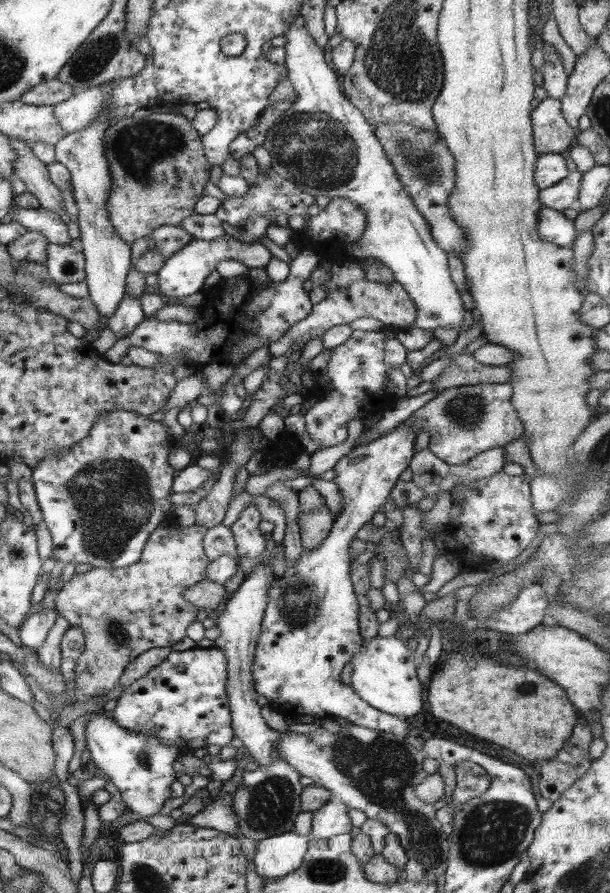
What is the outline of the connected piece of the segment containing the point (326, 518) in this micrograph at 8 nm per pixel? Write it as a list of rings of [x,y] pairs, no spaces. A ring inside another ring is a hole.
[[[324,504],[322,509],[308,510],[300,513],[300,519],[297,519],[297,521],[300,527],[304,551],[313,550],[314,547],[324,540],[324,537],[328,535],[334,524],[332,512],[326,504]]]

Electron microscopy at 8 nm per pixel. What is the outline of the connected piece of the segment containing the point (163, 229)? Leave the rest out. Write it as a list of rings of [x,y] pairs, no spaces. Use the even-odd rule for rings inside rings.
[[[164,225],[152,231],[147,237],[140,237],[131,244],[132,268],[157,274],[164,261],[176,254],[193,236],[181,226]]]

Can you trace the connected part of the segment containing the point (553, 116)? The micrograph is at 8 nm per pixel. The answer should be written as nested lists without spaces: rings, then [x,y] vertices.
[[[542,100],[531,113],[533,140],[536,153],[562,153],[572,146],[580,130],[569,126],[561,112],[560,100]]]

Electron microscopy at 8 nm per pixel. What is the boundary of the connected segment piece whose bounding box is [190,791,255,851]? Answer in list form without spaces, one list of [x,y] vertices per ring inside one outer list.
[[[230,792],[216,801],[212,800],[203,810],[192,816],[190,822],[200,828],[212,828],[226,832],[240,840],[243,851],[252,851],[255,849],[255,842],[245,838],[237,828],[236,813],[232,809],[232,798],[234,798],[235,792]]]

